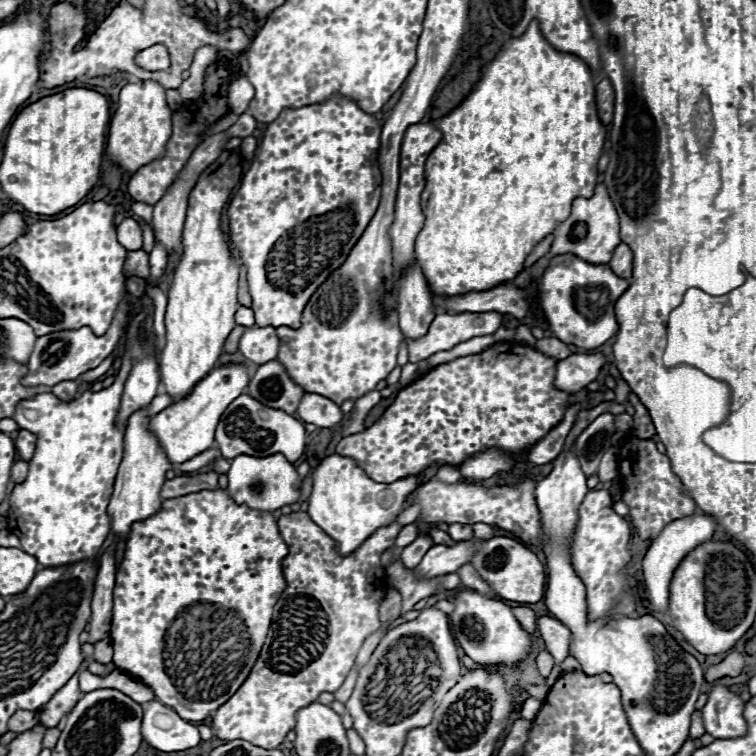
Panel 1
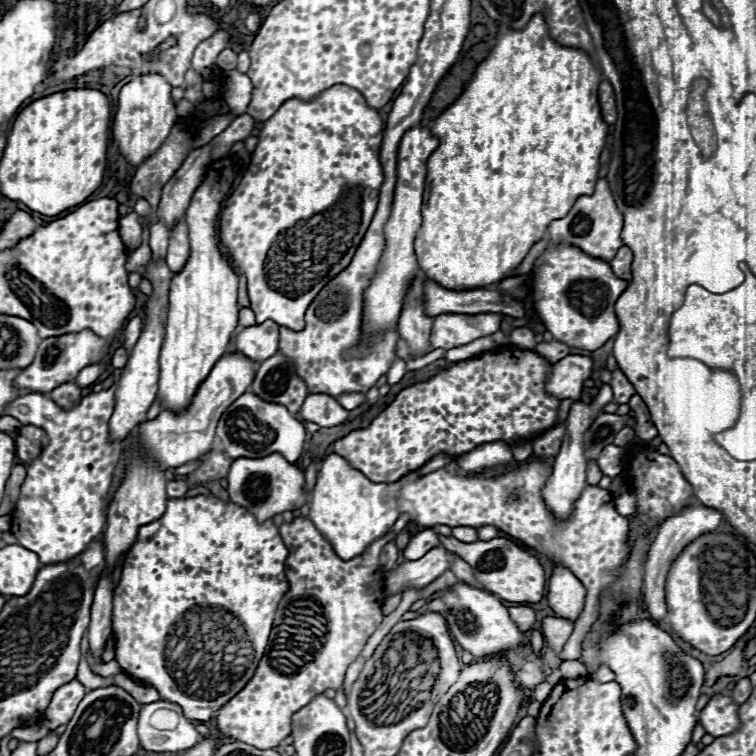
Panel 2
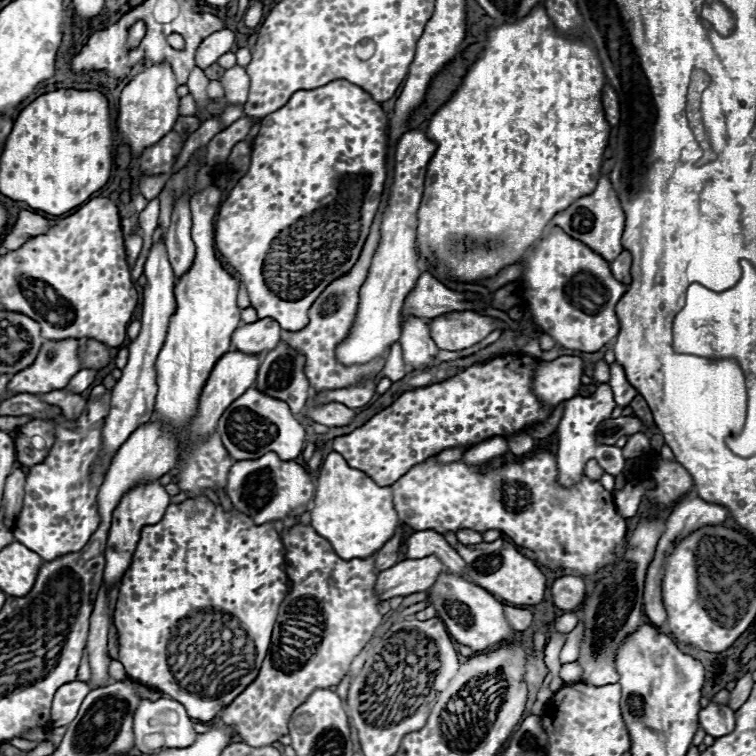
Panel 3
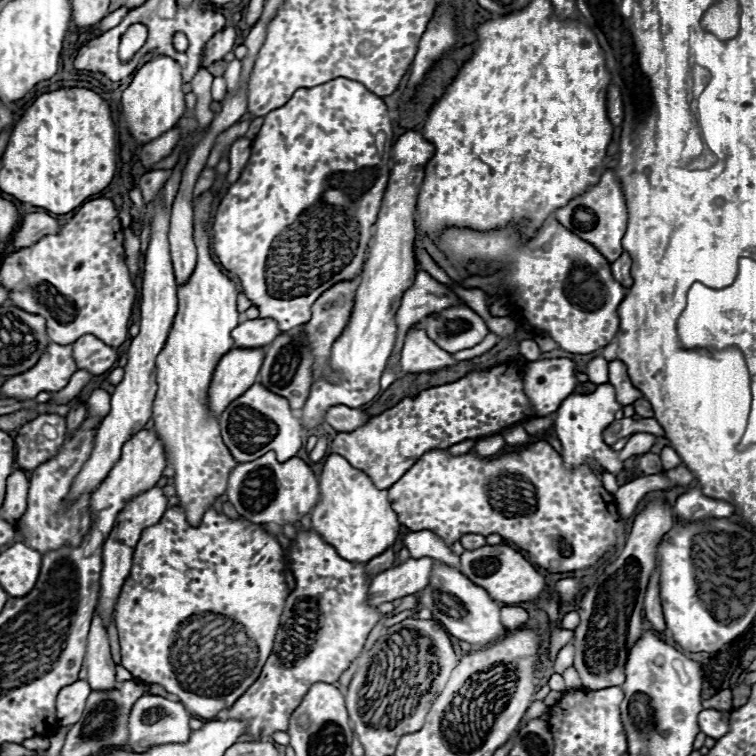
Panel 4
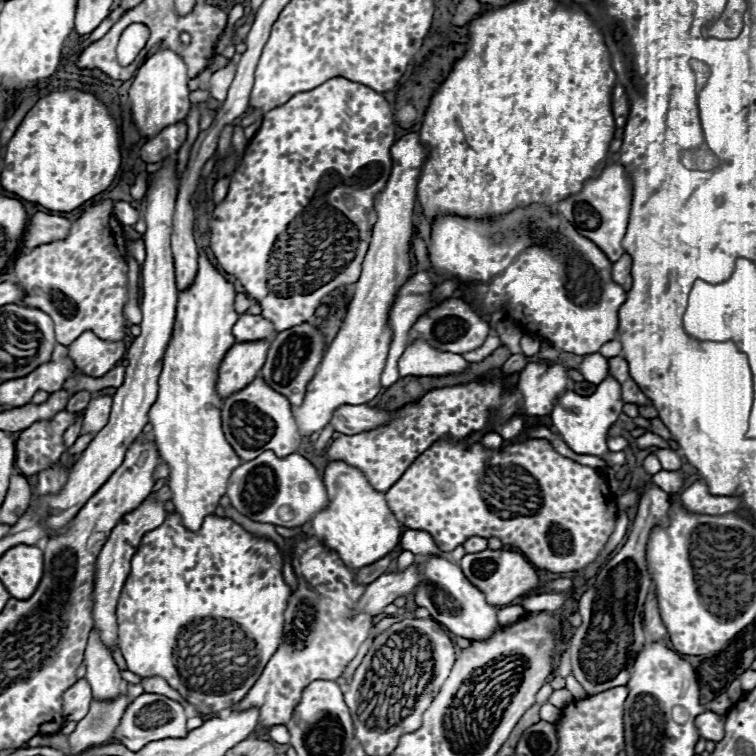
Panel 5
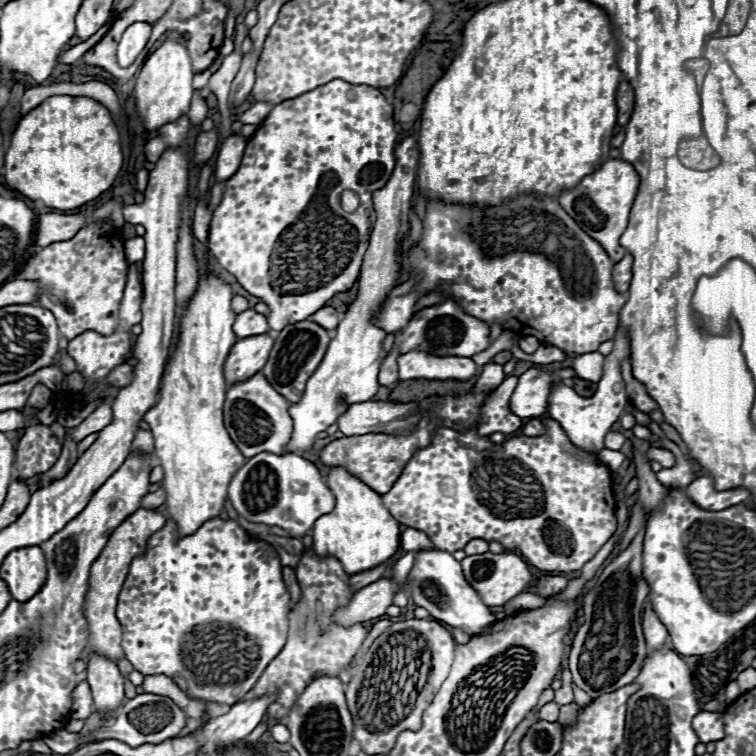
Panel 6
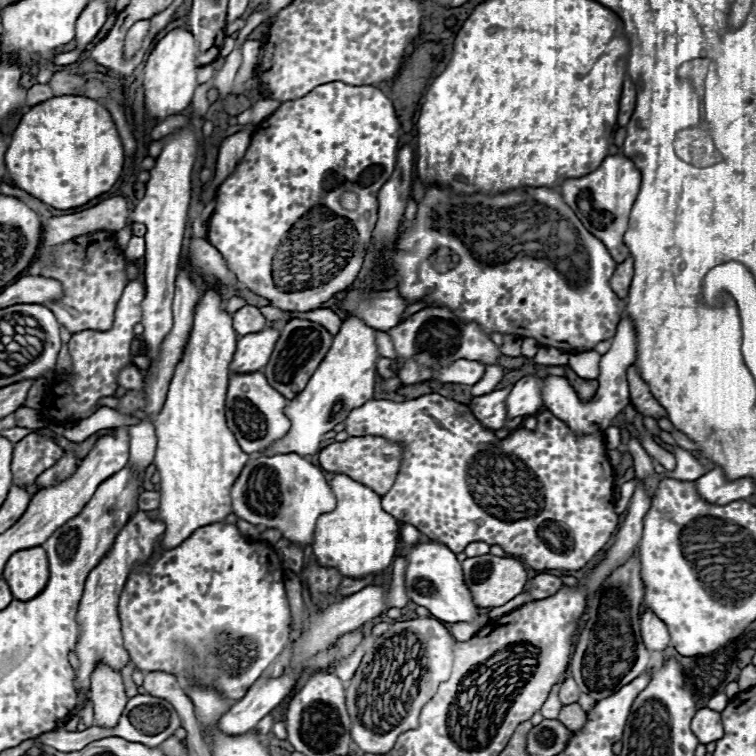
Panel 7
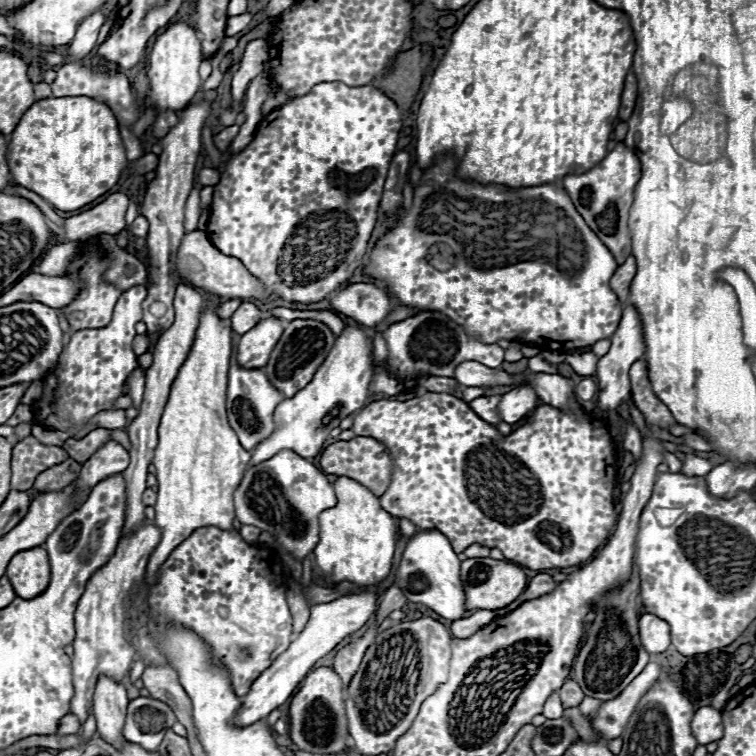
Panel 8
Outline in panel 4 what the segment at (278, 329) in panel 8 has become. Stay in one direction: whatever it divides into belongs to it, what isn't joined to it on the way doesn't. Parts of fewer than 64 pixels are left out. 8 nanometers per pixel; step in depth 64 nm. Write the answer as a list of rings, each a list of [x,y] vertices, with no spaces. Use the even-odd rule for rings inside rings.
[[[232,348],[222,356],[208,388],[208,412],[212,416],[220,416],[230,400],[242,396],[256,382],[262,356],[262,348]]]

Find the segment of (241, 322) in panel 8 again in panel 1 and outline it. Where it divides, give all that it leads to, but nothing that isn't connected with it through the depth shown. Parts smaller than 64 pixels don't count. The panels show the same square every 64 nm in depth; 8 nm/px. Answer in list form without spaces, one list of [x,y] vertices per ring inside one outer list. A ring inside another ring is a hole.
[[[274,326],[264,328],[248,328],[240,338],[240,352],[254,364],[266,364],[276,360],[278,354],[278,336]]]

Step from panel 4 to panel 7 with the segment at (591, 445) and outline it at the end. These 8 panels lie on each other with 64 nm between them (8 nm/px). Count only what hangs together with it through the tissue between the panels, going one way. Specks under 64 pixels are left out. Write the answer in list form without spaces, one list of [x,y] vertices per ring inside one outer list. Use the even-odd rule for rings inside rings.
[[[624,318],[618,324],[616,336],[612,338],[612,348],[600,360],[600,386],[598,386],[594,398],[590,402],[582,402],[576,396],[576,392],[572,390],[572,386],[568,386],[566,378],[562,378],[562,376],[546,376],[544,378],[544,388],[542,388],[544,406],[556,418],[564,420],[568,424],[568,428],[578,436],[604,432],[612,424],[612,420],[630,404],[628,384],[626,384],[626,368],[630,364],[634,364],[634,360],[636,360],[636,332],[634,332],[632,320]]]

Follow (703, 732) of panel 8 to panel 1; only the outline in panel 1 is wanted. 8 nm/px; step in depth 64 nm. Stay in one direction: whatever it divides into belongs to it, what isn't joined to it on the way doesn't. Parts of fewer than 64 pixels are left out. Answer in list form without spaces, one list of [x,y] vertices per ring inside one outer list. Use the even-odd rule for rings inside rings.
[[[712,684],[708,702],[702,708],[704,728],[714,738],[740,738],[746,736],[748,726],[742,716],[744,702],[728,690],[728,686]]]

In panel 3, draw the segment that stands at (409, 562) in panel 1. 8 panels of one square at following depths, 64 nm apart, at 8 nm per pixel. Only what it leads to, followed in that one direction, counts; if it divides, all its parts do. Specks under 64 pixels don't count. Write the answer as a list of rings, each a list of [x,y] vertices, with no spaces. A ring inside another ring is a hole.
[[[420,530],[420,532],[414,532],[406,544],[408,544],[408,558],[418,560],[424,556],[436,554],[452,574],[466,578],[464,560],[450,548],[450,544],[444,540],[442,534],[438,534],[434,530]]]

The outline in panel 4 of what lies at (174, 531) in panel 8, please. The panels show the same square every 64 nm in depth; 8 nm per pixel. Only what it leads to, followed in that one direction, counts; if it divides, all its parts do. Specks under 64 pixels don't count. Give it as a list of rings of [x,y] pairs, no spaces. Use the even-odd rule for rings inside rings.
[[[206,190],[198,198],[194,198],[194,242],[198,248],[198,262],[190,278],[178,286],[178,314],[172,322],[168,340],[162,348],[162,352],[156,358],[156,382],[158,382],[158,394],[154,400],[154,428],[158,432],[158,438],[162,440],[168,462],[174,466],[174,488],[176,496],[180,498],[180,506],[186,510],[186,518],[192,526],[196,526],[208,506],[214,504],[214,500],[226,492],[226,482],[230,470],[238,464],[228,448],[222,442],[218,420],[210,416],[206,408],[206,398],[208,398],[208,386],[214,374],[214,368],[218,360],[232,350],[234,340],[230,332],[240,324],[240,312],[236,310],[236,284],[218,268],[218,264],[210,256],[210,236],[208,236],[208,226],[210,226],[210,212],[212,204],[216,200],[216,190]]]

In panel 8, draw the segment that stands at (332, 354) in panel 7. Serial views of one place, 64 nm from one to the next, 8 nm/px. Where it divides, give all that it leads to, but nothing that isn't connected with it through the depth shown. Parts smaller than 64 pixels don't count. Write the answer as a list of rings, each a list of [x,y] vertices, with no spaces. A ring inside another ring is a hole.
[[[346,326],[344,332],[336,338],[334,348],[316,370],[314,378],[306,388],[296,392],[292,398],[286,398],[274,412],[274,420],[282,424],[270,438],[256,446],[252,452],[250,464],[258,464],[268,460],[270,456],[278,454],[280,450],[292,450],[302,458],[314,458],[320,454],[328,432],[338,428],[338,424],[350,416],[352,412],[360,410],[368,398],[368,386],[374,374],[374,360],[372,360],[372,336],[366,326]]]

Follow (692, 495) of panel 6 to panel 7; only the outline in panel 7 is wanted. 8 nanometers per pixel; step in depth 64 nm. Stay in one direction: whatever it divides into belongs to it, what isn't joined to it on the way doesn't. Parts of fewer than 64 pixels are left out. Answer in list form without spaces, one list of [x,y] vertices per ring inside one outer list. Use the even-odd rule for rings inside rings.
[[[714,468],[696,480],[696,490],[702,500],[716,506],[726,506],[734,500],[746,500],[754,494],[754,482],[750,478],[740,478],[728,482],[720,468]]]

